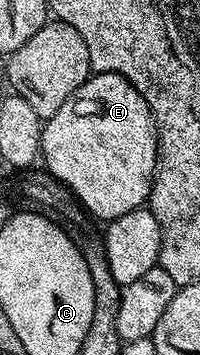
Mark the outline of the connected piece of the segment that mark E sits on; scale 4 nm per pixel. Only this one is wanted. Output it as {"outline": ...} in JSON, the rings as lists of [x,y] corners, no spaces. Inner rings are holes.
{"outline":[[[94,73],[70,96],[67,104],[63,104],[63,108],[59,108],[59,112],[55,112],[55,116],[48,118],[44,125],[42,125],[40,157],[43,159],[43,162],[45,160],[46,164],[49,165],[47,167],[48,173],[56,178],[58,182],[68,187],[72,191],[72,195],[76,201],[90,215],[93,213],[97,218],[112,220],[132,210],[142,209],[149,200],[149,190],[153,186],[153,179],[157,173],[157,160],[159,157],[159,151],[157,149],[157,127],[153,124],[153,113],[149,110],[149,105],[145,103],[140,92],[123,76],[119,76],[118,74]]]}

